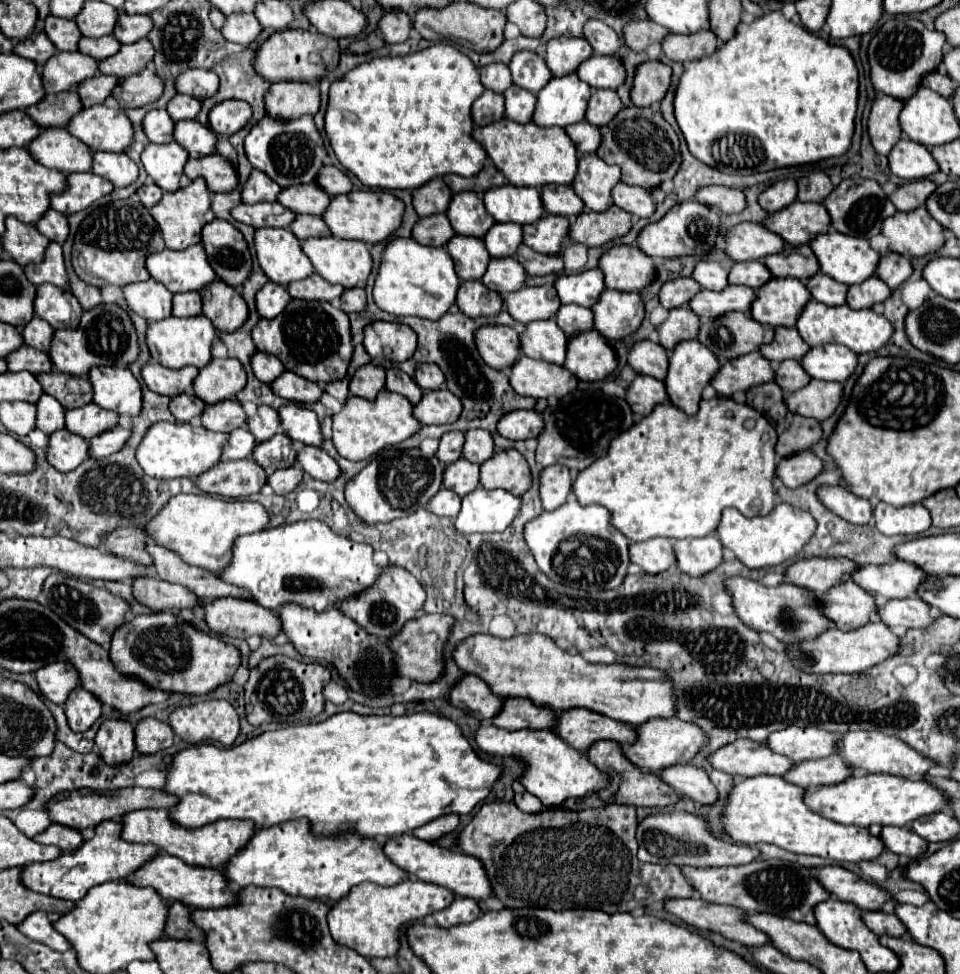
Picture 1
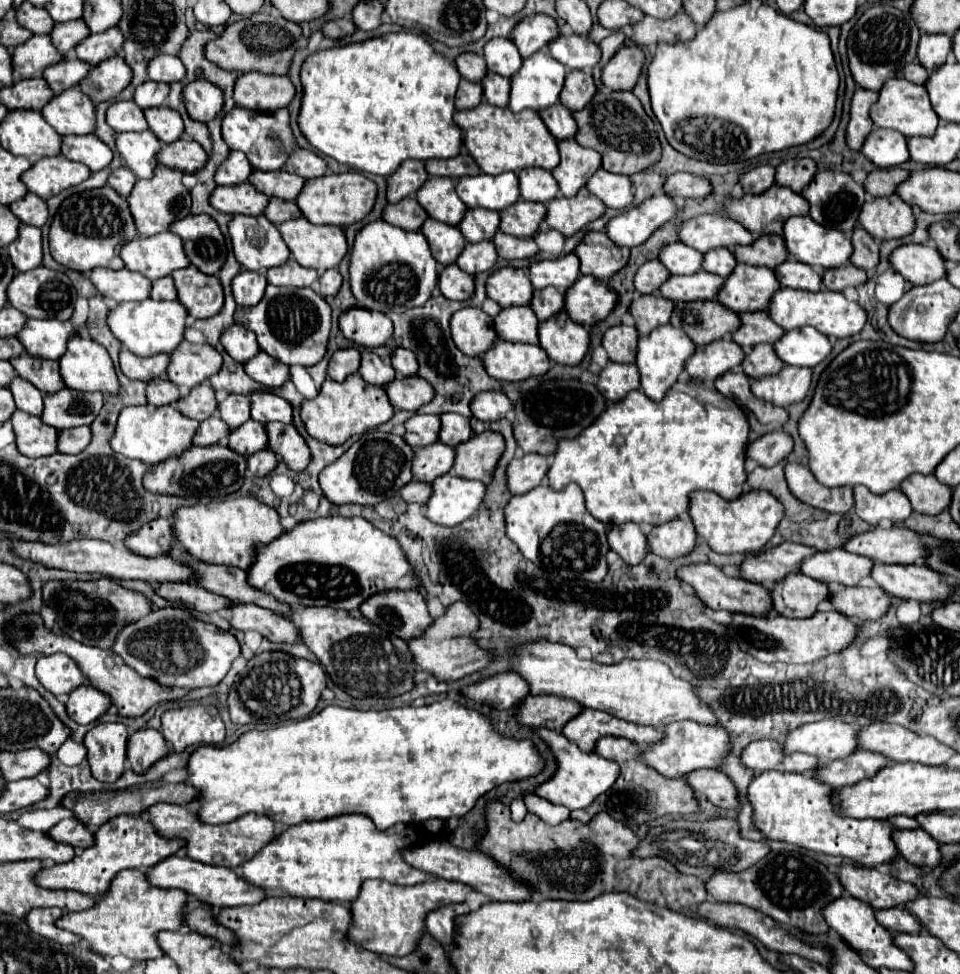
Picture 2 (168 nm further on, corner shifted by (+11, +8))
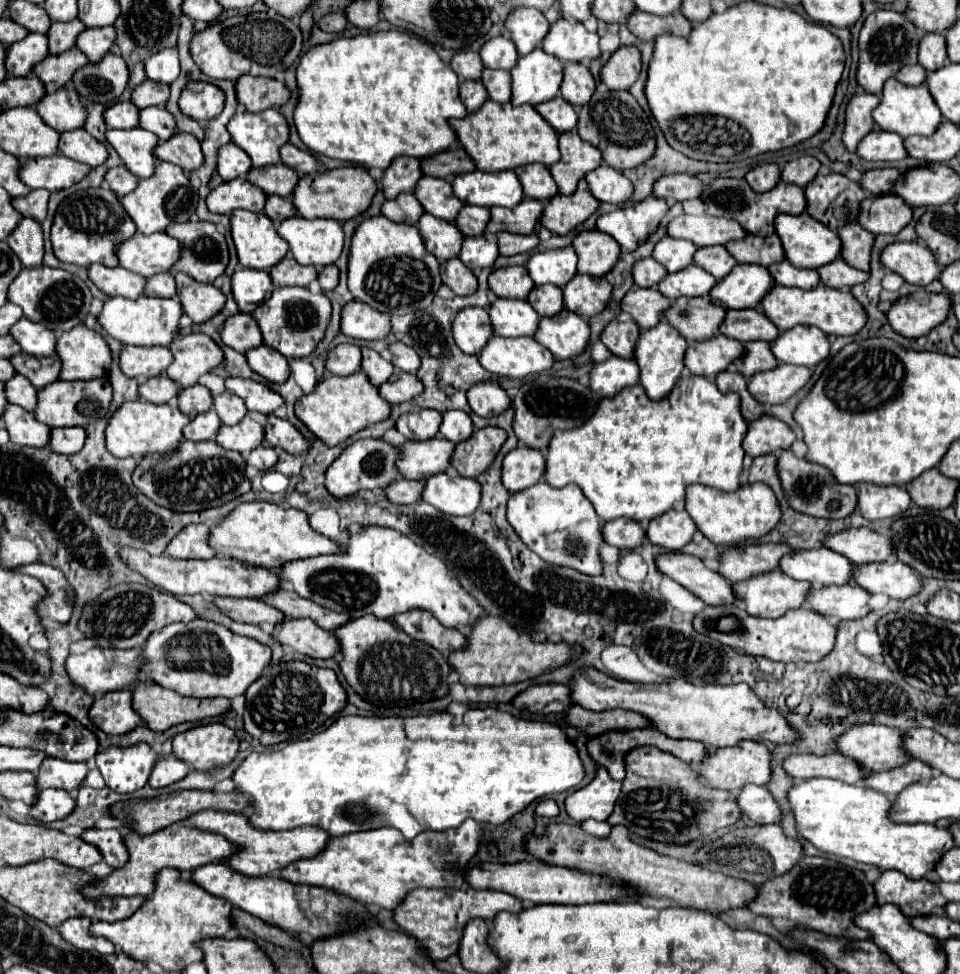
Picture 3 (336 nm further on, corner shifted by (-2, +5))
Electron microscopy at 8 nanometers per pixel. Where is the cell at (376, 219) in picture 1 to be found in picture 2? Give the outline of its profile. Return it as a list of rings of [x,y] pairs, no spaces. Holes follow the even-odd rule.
[[[349,171],[339,175],[323,175],[319,179],[307,181],[297,197],[297,205],[303,217],[307,217],[315,225],[347,227],[363,221],[373,211],[375,199],[377,199],[377,185],[357,171]]]

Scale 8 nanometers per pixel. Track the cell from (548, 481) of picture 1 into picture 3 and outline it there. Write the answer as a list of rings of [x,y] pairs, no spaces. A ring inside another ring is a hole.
[[[528,446],[510,450],[502,460],[502,484],[510,492],[524,490],[544,476],[544,456]]]

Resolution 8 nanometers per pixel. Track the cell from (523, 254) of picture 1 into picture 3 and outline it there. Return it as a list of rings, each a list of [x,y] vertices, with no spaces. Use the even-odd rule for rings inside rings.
[[[498,232],[498,252],[502,256],[514,256],[532,250],[538,244],[536,234],[512,234],[512,232]]]

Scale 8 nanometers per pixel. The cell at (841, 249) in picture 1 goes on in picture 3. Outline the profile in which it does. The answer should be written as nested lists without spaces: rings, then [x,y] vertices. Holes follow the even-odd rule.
[[[806,212],[798,214],[798,216],[778,214],[774,218],[774,224],[776,224],[776,234],[780,236],[786,260],[796,268],[814,268],[816,270],[816,268],[820,268],[840,256],[840,240],[836,238],[836,232],[822,226]]]

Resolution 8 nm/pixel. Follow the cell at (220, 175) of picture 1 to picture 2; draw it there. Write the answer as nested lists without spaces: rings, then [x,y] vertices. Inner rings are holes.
[[[179,139],[179,143],[163,145],[163,151],[159,151],[157,159],[165,167],[179,169],[179,171],[185,171],[185,173],[193,175],[193,173],[197,173],[205,167],[207,151],[195,141]]]

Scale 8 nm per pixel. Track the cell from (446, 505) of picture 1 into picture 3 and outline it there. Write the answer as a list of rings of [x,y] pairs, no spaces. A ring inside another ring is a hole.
[[[396,478],[394,482],[390,482],[384,488],[384,494],[386,494],[386,498],[390,502],[396,502],[396,504],[412,504],[412,502],[420,500],[420,490],[422,488],[424,488],[424,482]]]

